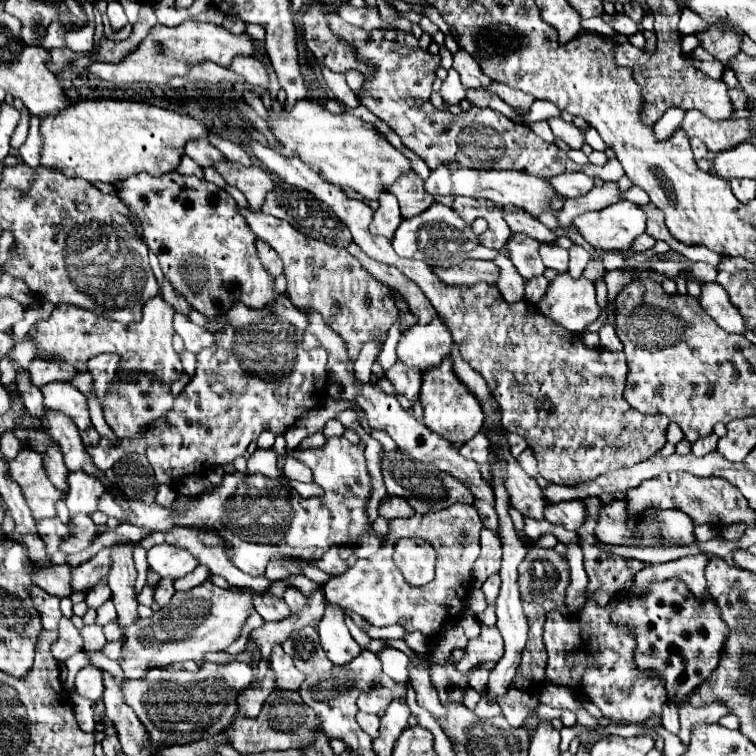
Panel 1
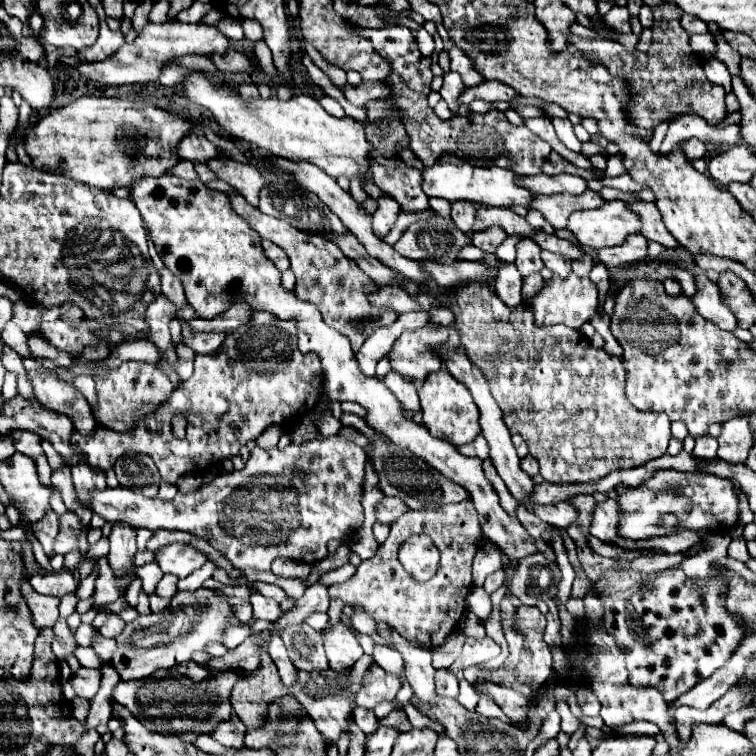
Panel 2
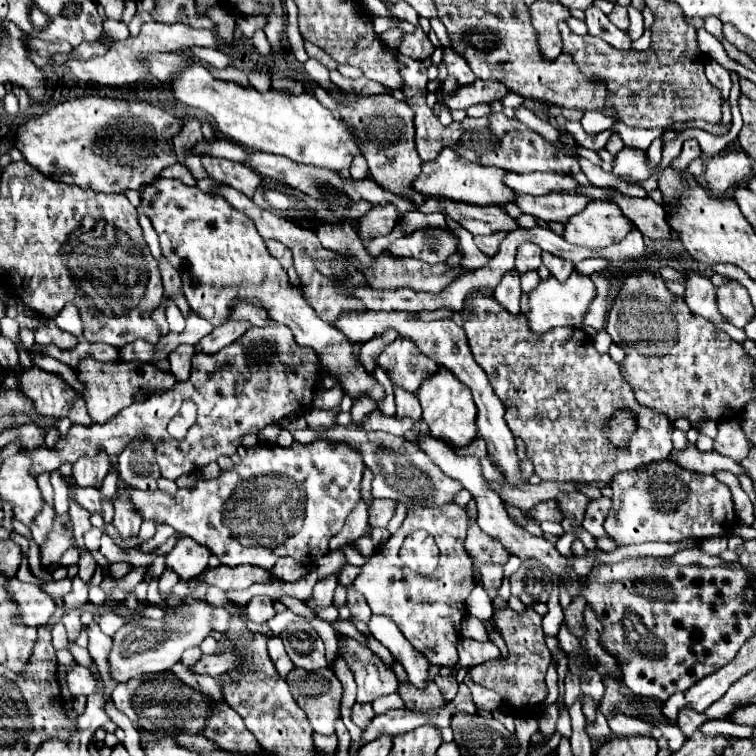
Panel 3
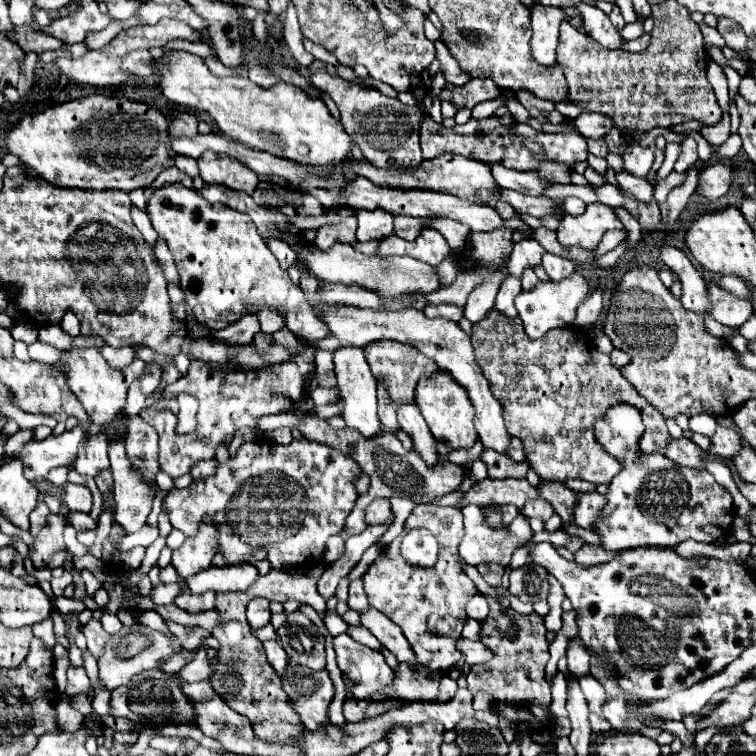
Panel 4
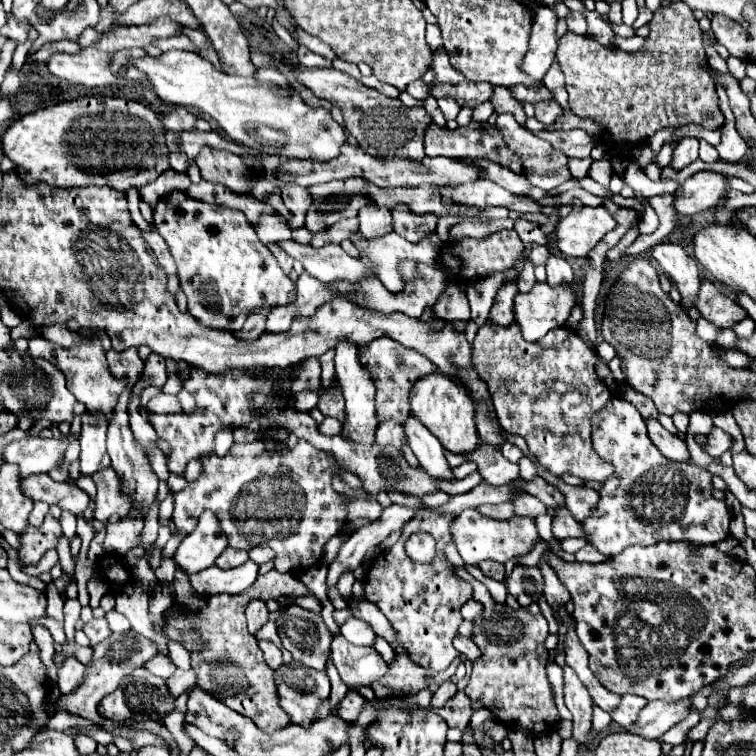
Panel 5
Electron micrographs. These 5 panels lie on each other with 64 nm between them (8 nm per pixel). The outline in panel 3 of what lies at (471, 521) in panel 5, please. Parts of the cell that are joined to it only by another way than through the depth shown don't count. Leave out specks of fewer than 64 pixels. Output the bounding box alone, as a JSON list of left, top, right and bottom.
[464,502,508,564]

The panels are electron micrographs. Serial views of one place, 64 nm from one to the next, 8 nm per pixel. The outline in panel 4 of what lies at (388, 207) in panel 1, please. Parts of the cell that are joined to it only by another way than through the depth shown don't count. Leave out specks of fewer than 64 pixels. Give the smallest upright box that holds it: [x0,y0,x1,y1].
[358,210,394,242]

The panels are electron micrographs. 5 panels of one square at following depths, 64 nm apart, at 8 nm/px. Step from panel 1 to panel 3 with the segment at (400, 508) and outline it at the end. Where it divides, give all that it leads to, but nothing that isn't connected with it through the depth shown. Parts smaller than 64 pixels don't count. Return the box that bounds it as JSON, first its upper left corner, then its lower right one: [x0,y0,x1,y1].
[370,500,396,526]

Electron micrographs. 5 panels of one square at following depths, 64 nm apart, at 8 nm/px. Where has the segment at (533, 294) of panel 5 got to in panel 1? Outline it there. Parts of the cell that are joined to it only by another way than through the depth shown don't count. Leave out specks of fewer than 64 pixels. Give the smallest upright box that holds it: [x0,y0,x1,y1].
[538,274,600,334]

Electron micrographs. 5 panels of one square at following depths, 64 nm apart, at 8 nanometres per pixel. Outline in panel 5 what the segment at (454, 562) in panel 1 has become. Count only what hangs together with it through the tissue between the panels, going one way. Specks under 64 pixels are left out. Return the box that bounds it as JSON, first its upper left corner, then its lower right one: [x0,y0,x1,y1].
[364,510,472,668]

